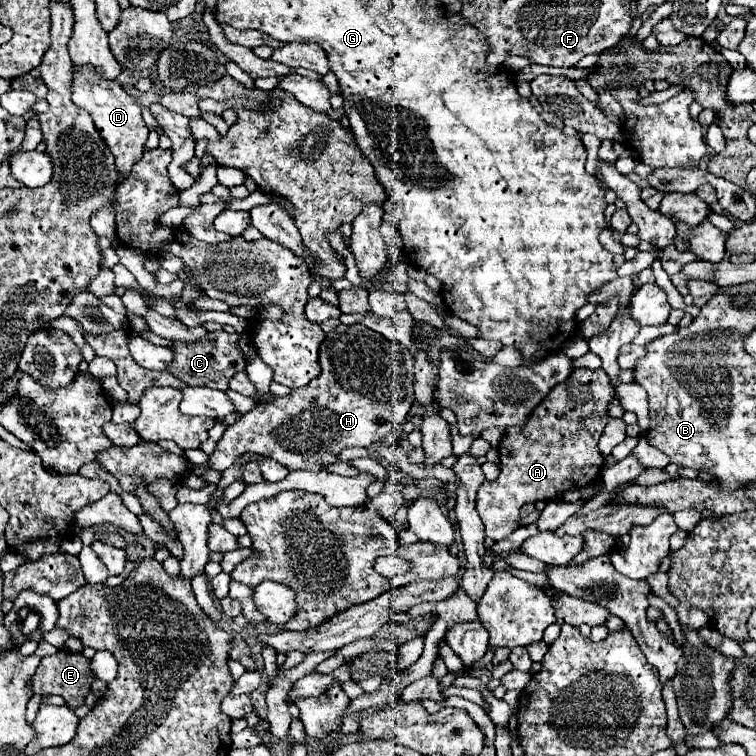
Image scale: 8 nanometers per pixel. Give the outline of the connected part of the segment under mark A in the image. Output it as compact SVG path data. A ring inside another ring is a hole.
M577 368L545 396L523 428L507 430L507 436L503 436L499 444L501 474L493 482L485 480L477 490L477 512L489 538L501 540L517 530L523 504L557 500L563 492L601 478L603 456L597 448L597 440L609 422L607 404L613 398L613 392L603 368Z

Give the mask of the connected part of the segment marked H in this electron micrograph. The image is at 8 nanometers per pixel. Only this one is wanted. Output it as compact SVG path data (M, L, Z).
M339 324L329 332L319 348L319 366L321 374L309 382L309 386L291 390L289 396L273 396L265 402L257 402L253 410L243 414L235 424L231 424L223 438L217 442L215 452L209 456L209 462L215 470L229 468L239 454L255 452L269 454L289 470L327 470L327 466L339 460L341 450L349 446L371 446L373 442L389 436L401 422L405 422L407 412L413 404L415 394L415 358L413 352L397 342L389 342L383 334L377 334L363 324Z

